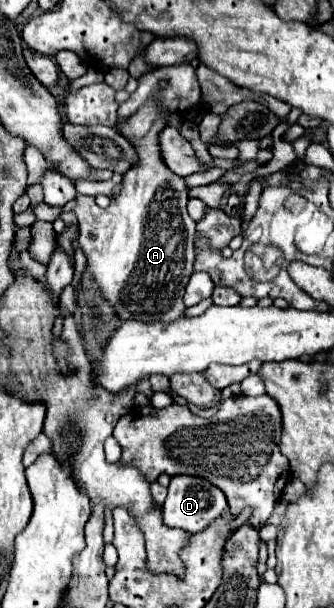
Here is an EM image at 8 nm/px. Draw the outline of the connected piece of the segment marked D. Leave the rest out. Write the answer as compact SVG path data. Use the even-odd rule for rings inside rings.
M172 477L170 485L168 485L168 497L162 507L164 525L182 529L192 535L204 531L204 527L214 523L226 511L228 511L228 503L226 503L224 493L200 477Z

